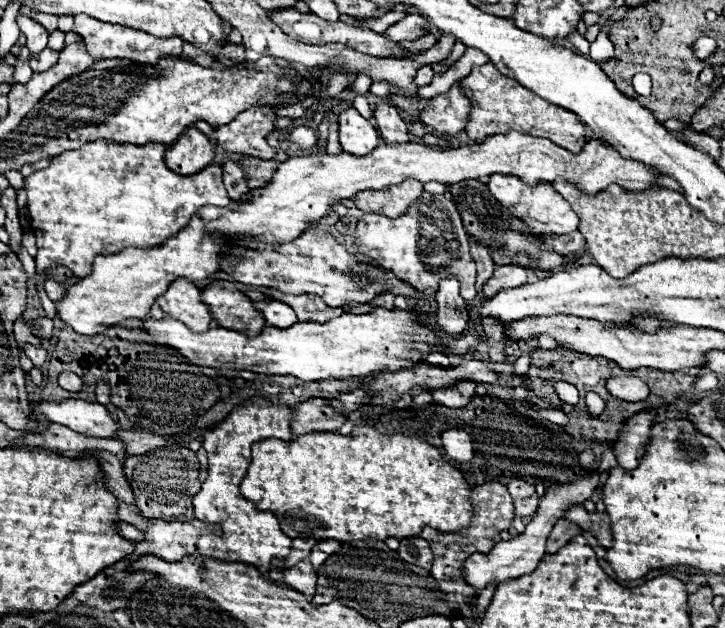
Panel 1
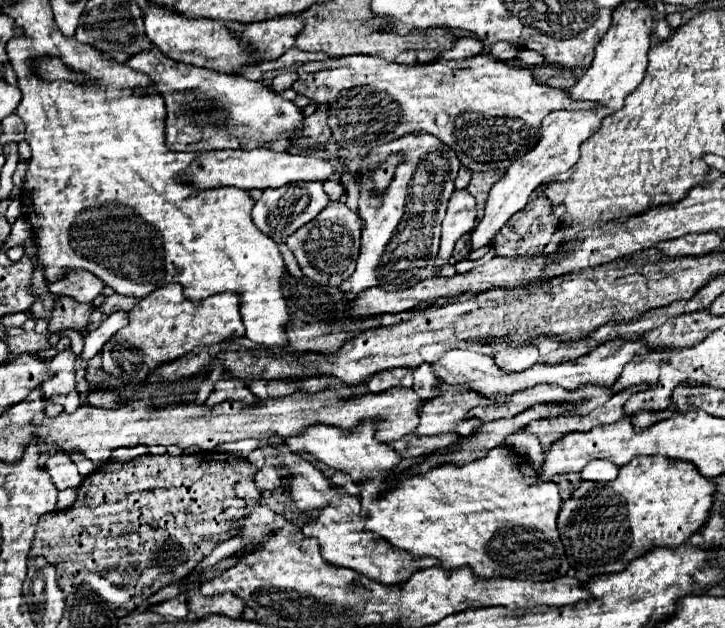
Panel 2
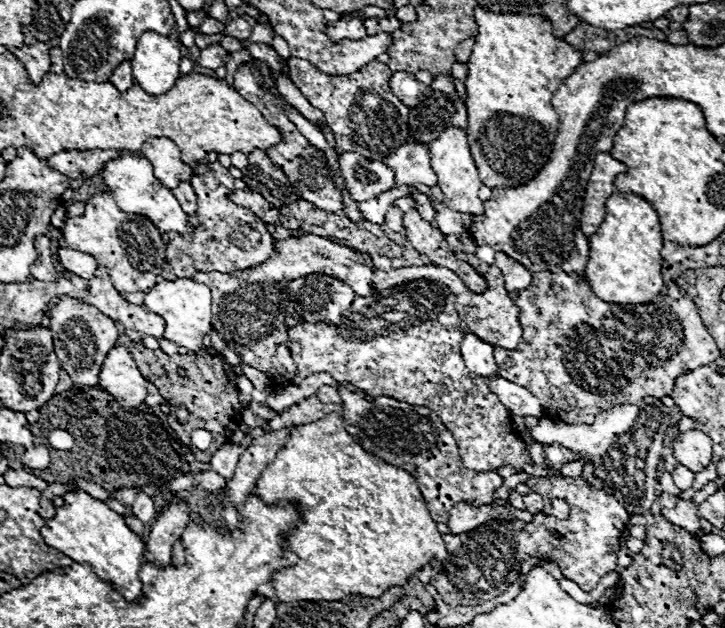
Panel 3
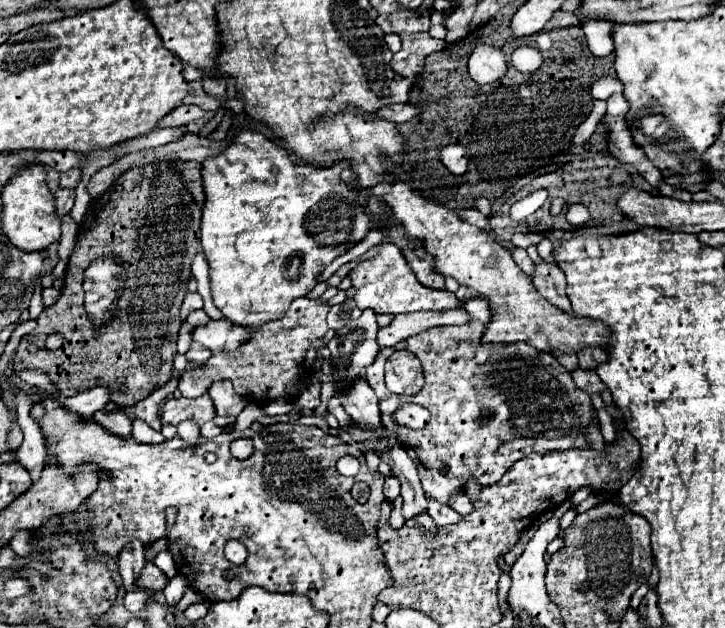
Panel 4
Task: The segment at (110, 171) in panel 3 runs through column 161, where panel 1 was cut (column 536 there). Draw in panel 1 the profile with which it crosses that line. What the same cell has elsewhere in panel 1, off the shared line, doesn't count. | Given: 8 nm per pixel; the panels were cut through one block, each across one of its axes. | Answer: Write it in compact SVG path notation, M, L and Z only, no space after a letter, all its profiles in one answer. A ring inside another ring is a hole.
M492 174L488 180L488 188L494 194L496 200L500 200L516 218L524 220L528 228L540 234L564 234L564 232L576 232L578 230L578 218L576 212L572 212L570 204L556 194L550 182L538 182L534 186L524 184L518 176L512 174Z

